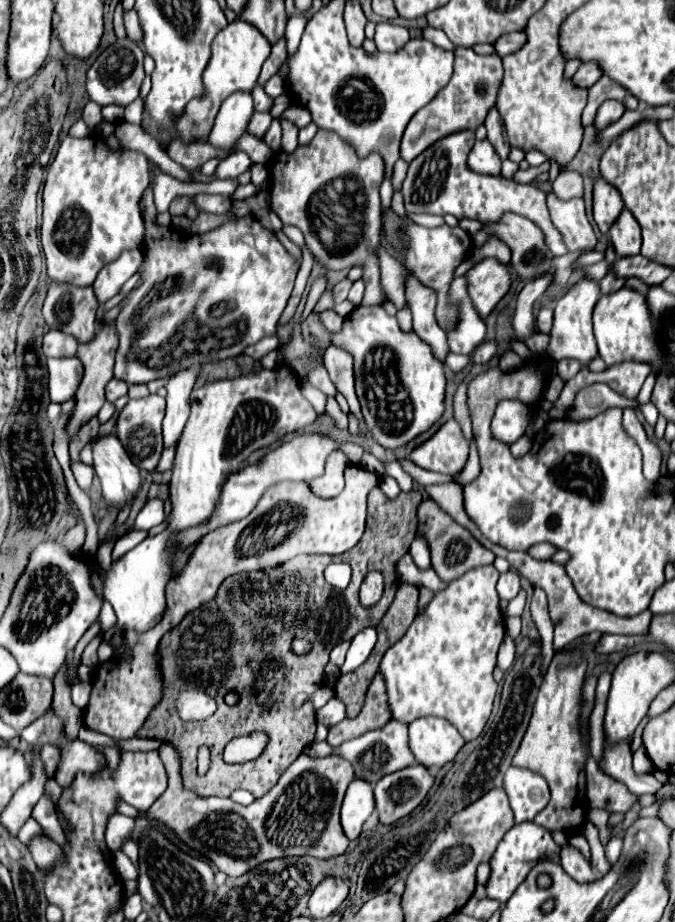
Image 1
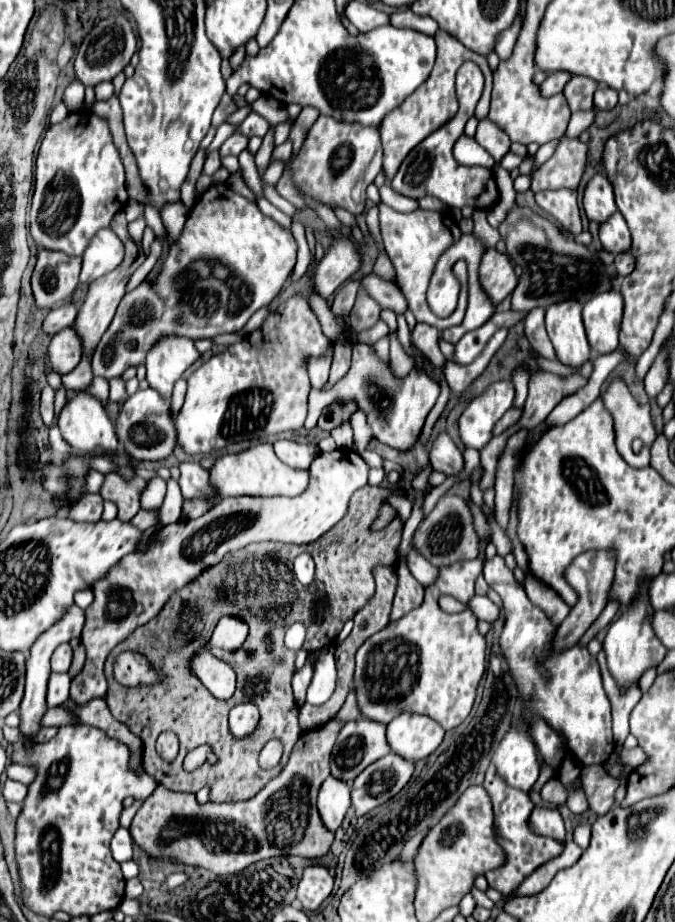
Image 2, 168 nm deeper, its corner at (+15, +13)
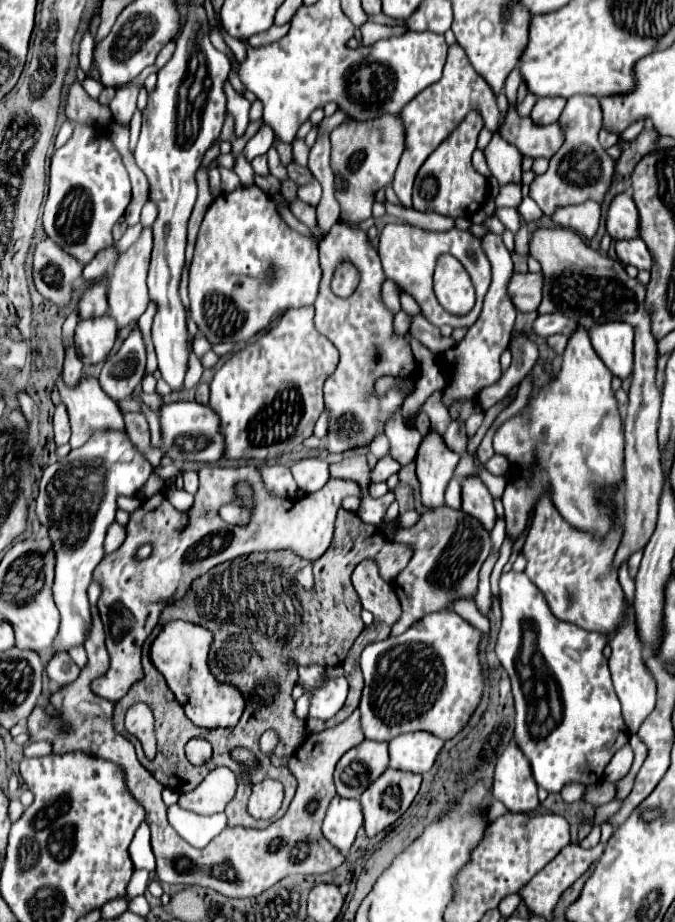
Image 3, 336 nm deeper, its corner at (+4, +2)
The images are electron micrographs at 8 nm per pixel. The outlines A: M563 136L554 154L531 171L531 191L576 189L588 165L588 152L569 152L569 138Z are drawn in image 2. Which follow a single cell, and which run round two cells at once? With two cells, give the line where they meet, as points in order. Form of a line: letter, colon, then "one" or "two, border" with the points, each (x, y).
A: one

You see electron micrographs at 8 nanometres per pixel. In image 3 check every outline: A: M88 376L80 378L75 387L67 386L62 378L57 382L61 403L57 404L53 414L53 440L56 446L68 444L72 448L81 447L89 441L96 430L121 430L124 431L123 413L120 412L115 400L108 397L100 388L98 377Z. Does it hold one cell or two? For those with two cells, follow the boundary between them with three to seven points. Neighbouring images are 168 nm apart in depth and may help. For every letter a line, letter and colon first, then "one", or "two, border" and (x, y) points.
A: two, border (62, 401), (70, 426), (69, 442)

